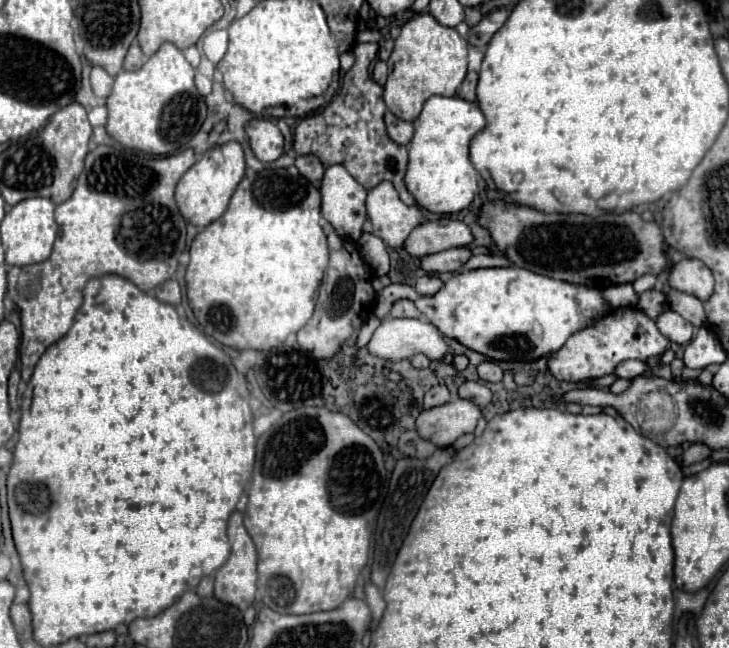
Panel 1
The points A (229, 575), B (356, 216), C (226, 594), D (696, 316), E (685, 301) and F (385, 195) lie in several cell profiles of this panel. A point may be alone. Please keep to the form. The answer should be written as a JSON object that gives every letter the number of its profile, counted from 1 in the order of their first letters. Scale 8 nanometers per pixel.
{"A":1,"B":2,"C":1,"D":3,"E":3,"F":4}

